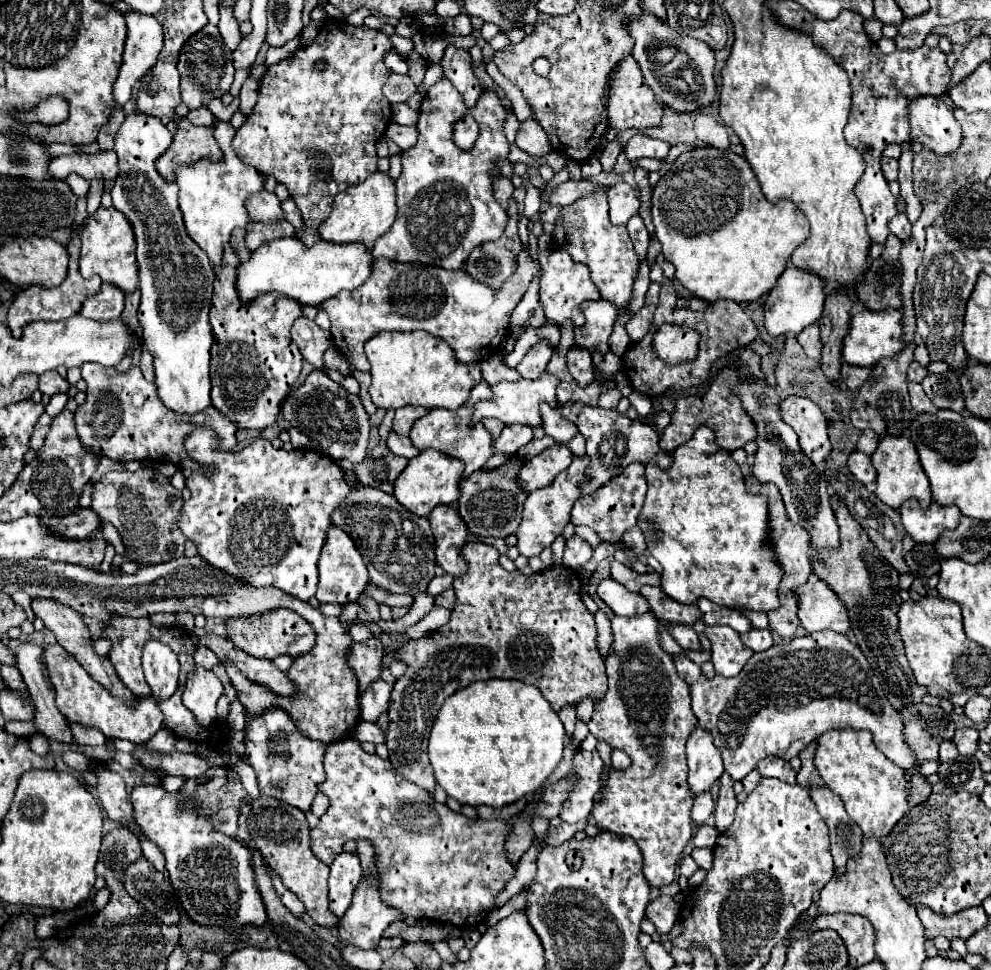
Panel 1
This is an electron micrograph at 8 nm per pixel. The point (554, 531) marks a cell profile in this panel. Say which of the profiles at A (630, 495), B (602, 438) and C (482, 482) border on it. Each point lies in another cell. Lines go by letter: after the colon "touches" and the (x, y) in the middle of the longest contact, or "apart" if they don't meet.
A: touches (572, 508)
B: touches (586, 474)
C: touches (521, 513)

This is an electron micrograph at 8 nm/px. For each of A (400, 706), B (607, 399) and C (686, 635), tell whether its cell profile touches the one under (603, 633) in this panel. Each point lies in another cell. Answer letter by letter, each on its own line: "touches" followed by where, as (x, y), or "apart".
A: touches (596, 638)
B: apart
C: apart

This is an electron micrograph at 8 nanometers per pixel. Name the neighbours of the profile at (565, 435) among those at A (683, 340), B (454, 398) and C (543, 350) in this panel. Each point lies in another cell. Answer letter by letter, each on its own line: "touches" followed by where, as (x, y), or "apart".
A: apart
B: apart
C: apart

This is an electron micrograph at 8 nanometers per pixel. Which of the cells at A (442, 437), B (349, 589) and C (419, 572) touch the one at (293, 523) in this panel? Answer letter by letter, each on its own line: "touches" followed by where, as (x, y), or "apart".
A: apart
B: touches (319, 558)
C: touches (339, 506)

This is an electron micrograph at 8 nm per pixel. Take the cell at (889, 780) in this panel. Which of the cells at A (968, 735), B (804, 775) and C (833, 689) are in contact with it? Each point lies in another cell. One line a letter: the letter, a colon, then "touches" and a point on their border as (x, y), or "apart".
A: apart
B: touches (816, 767)
C: touches (873, 741)

